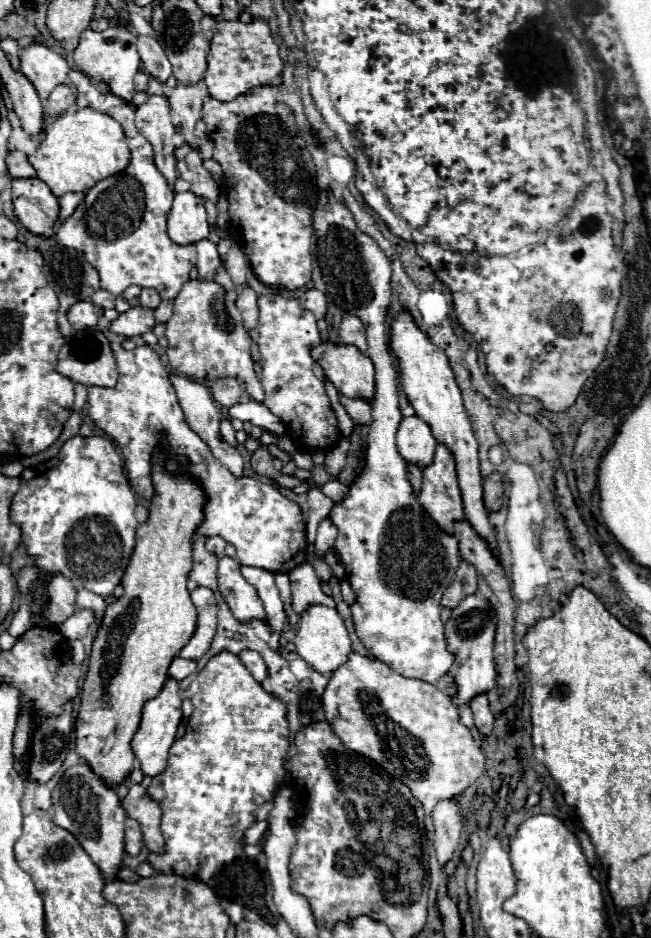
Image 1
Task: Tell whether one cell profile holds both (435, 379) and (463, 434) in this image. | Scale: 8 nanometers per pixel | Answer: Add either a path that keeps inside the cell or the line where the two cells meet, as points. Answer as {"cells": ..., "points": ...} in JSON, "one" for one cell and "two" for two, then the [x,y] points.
{"cells":"one","points":[[440,404]]}

